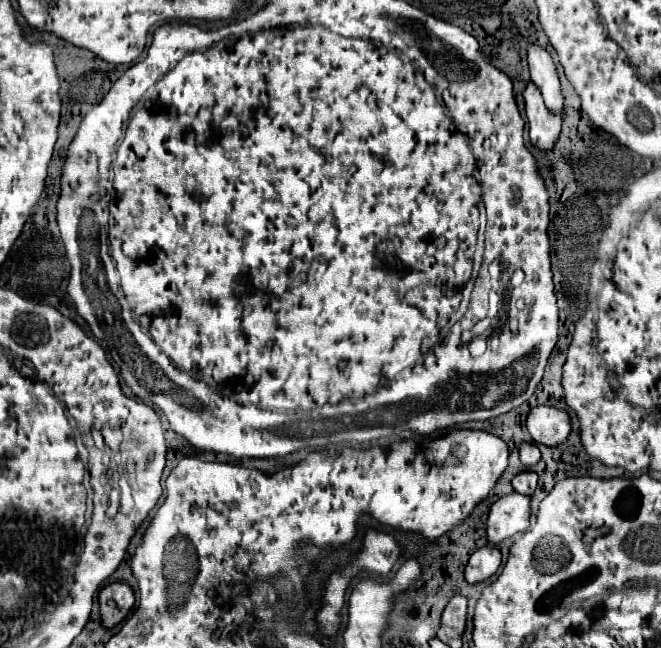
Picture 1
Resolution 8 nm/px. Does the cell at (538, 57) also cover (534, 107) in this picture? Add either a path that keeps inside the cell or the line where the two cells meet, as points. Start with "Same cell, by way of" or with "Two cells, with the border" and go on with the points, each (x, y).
Two cells, with the border (530, 82), (535, 82), (535, 85), (539, 87), (545, 105), (553, 113), (556, 113), (558, 116), (562, 116)

